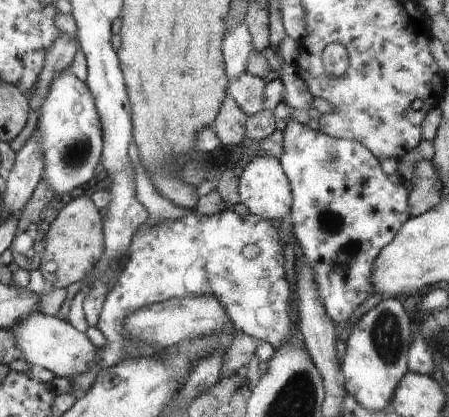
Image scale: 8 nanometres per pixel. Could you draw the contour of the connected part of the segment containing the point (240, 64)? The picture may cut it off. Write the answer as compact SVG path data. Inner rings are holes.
M242 21L225 34L221 48L230 80L246 72L249 54L256 51L252 36Z

